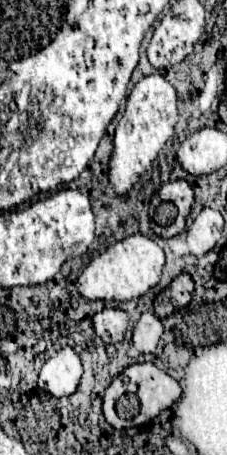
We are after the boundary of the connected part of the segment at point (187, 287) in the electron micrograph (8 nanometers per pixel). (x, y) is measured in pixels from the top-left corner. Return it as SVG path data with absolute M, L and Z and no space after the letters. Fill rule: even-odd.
M179 274L165 290L163 294L171 298L171 304L175 310L181 310L189 304L191 300L191 292L193 292L193 280L189 274Z

